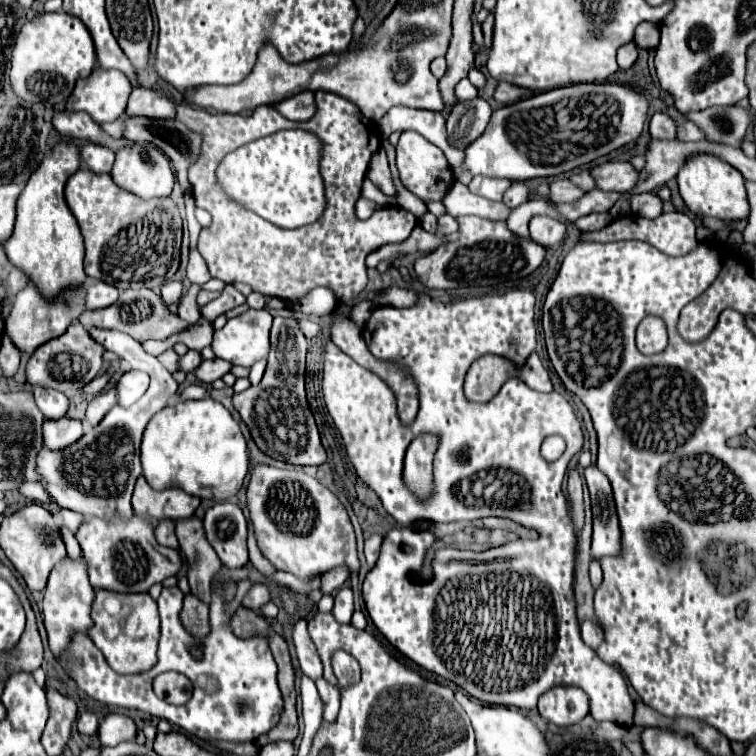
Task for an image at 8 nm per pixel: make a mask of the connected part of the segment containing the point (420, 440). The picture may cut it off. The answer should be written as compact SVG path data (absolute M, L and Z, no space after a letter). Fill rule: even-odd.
M434 435L416 437L404 459L404 483L420 499L426 501L434 493L432 479L432 457L436 451L438 439Z

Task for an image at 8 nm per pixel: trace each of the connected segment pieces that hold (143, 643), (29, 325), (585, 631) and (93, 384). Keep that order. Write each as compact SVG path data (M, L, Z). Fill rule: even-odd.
M96 589L96 591L98 591L98 595L96 595L96 599L94 599L94 605L92 605L92 621L94 621L94 625L92 625L92 629L88 629L88 635L90 635L90 639L94 641L94 645L96 645L96 647L102 651L102 655L104 655L104 657L106 657L106 661L108 661L108 665L110 665L114 671L118 671L118 673L124 673L124 675L128 675L128 673L142 673L142 671L148 671L148 669L152 669L157 662L158 637L160 637L160 619L158 619L157 602L154 601L154 599L152 599L148 593L136 593L136 595L132 595L132 593L130 593L130 595L128 595L128 593L110 593L110 591L106 591L106 589ZM106 597L114 597L114 599L118 599L118 603L120 603L120 609L114 609L114 611L112 611L112 609L104 609L104 599L106 599Z
M26 285L14 297L12 311L10 311L8 319L6 319L6 335L10 335L10 341L14 341L18 351L32 355L46 341L50 341L54 337L60 337L68 329L68 325L74 323L80 317L80 313L86 309L84 295L86 295L86 289L80 287L80 289L62 291L56 299L48 301L36 291L34 285Z
M582 621L580 623L580 631L582 631L582 639L586 645L590 645L592 649L596 649L600 643L602 643L602 629L598 623L592 623L592 621Z
M100 375L94 381L90 381L90 385L86 385L86 389L82 389L82 391L84 391L84 395L98 395L106 387L106 383L108 383L108 375Z

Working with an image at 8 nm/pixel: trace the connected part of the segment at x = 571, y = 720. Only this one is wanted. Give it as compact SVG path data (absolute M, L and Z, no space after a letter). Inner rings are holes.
M552 687L540 697L538 711L550 723L566 727L566 725L580 723L588 715L590 701L582 689Z

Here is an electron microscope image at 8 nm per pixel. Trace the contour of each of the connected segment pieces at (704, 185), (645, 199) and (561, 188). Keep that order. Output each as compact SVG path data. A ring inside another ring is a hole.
M696 153L686 163L676 175L680 195L686 203L686 207L694 215L708 215L708 217L718 217L718 219L728 219L728 221L738 221L748 217L748 199L746 199L746 187L744 187L744 177L738 169L722 161L720 157L712 153Z
M640 193L640 195L632 195L632 211L642 215L642 217L658 217L664 211L664 205L660 201L658 195L654 193Z
M566 177L556 179L550 183L550 195L548 199L554 203L568 203L568 201L576 201L578 197L582 197L584 191L578 189L574 183L570 183Z

